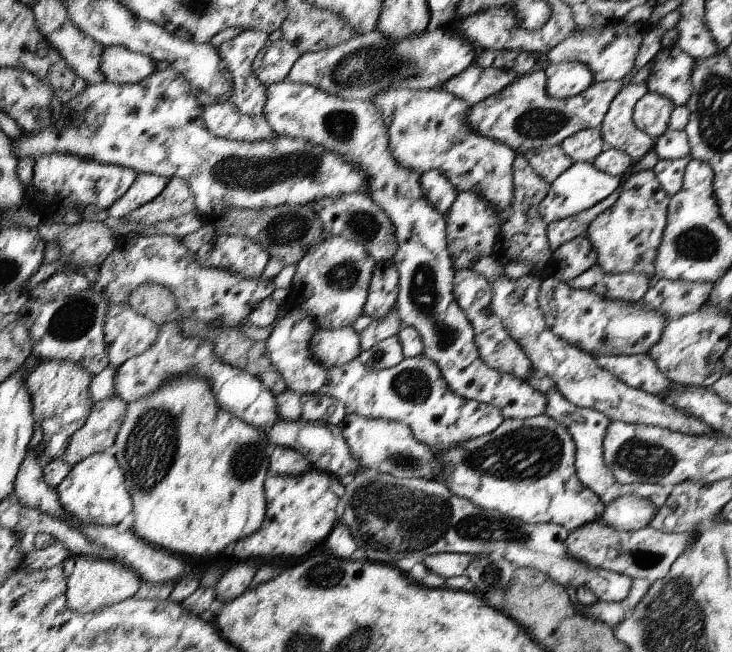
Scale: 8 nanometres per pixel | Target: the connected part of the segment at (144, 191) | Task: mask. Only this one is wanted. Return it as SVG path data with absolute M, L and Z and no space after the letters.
M137 173L136 180L106 212L106 216L124 219L143 204L153 201L169 183L169 178L154 173Z

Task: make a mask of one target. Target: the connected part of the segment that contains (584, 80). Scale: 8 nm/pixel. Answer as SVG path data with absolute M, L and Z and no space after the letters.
M581 62L550 63L545 70L547 95L566 100L584 92L594 80L591 70Z

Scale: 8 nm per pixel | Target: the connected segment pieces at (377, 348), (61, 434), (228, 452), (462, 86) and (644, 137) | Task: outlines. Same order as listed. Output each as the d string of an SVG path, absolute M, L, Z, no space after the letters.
M394 334L372 345L368 350L362 351L357 359L369 369L380 370L396 366L405 359L405 356L399 336Z
M38 361L25 380L27 391L32 403L32 416L38 438L43 441L43 446L48 448L50 458L63 456L69 445L70 437L87 421L88 415L94 404L89 393L89 386L93 376L79 364L72 361Z
M180 375L159 391L129 403L112 451L125 472L125 489L132 502L131 528L134 534L149 545L172 554L188 554L187 559L192 562L213 561L228 544L260 530L266 516L264 483L270 475L272 450L263 430L246 425L240 418L220 408L210 385L199 376Z
M474 64L449 78L440 89L464 99L470 106L496 94L521 76L512 70L497 69L494 66L483 69Z
M646 81L624 83L599 126L605 149L624 151L634 164L648 154L655 143L655 139L642 132L633 121L633 108L648 91Z

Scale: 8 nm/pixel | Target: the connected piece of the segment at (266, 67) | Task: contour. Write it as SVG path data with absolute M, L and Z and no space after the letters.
M284 38L268 41L253 60L253 69L263 85L282 82L290 72L301 52Z

